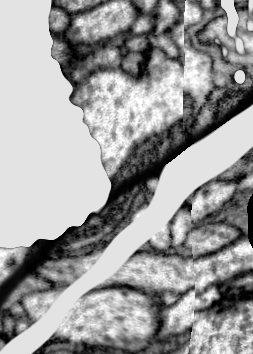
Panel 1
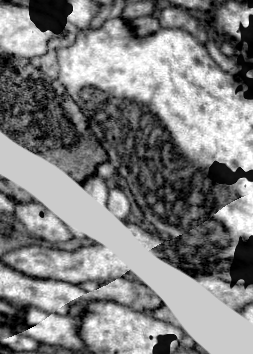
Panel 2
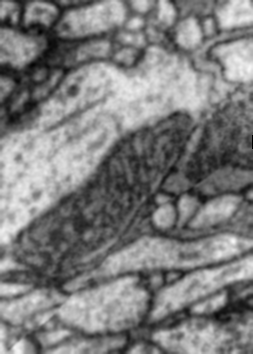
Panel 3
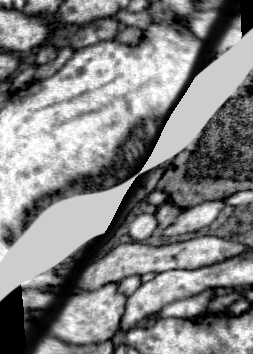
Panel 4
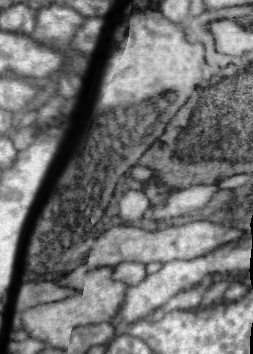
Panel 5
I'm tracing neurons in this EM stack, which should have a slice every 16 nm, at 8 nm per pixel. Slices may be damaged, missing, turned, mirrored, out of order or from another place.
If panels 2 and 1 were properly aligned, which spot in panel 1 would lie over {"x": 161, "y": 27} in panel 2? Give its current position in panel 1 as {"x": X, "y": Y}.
{"x": 119, "y": 66}

